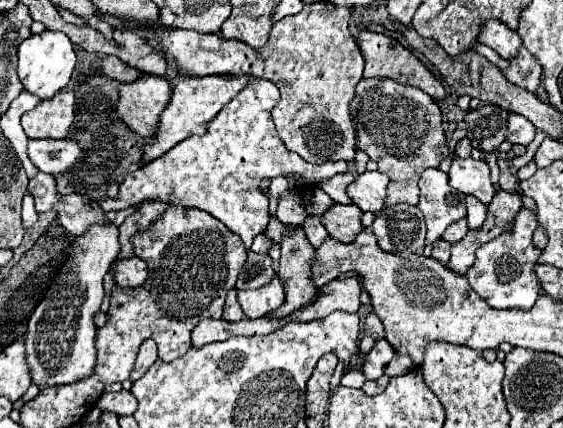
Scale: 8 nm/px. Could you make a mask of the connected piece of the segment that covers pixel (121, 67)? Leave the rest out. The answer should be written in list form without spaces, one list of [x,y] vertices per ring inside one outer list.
[[[103,56],[99,62],[95,62],[97,70],[101,70],[105,76],[113,78],[113,80],[121,80],[121,82],[133,82],[137,80],[141,74],[139,68],[133,68],[129,64],[123,64],[121,60],[117,60],[117,56]]]

